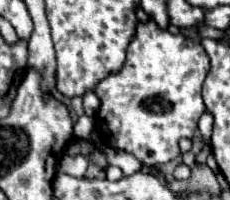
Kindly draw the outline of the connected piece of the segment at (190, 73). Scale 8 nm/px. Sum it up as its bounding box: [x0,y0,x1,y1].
[95,21,209,165]

